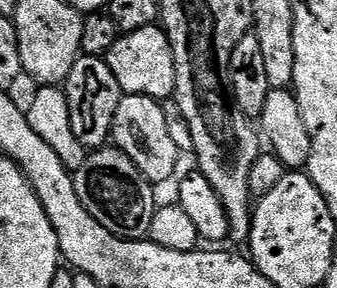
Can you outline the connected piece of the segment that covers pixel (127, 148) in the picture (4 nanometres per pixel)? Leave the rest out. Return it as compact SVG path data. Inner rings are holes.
M122 95L119 110L115 110L111 140L154 185L160 186L164 180L176 174L179 153L167 130L167 118L163 118L163 110L158 101L146 96Z

